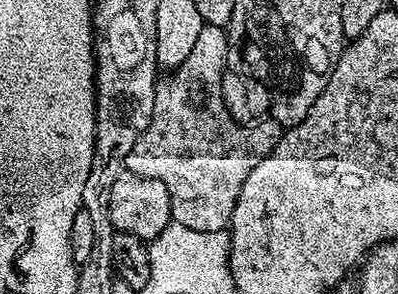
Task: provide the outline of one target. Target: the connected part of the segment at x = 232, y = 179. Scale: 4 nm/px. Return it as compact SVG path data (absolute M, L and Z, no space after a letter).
M204 25L193 52L178 67L179 75L168 82L156 81L155 103L149 128L133 144L125 166L130 173L140 174L153 180L161 180L169 188L171 197L171 216L185 228L203 232L226 231L239 194L246 184L248 176L256 166L284 141L285 130L278 122L260 121L258 124L240 124L235 121L223 98L223 71L227 60L228 31L221 26Z

